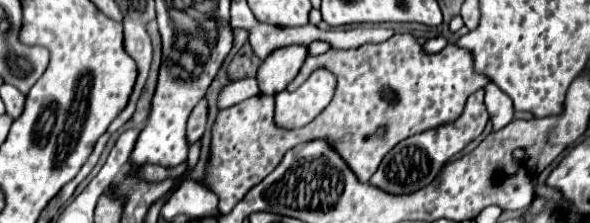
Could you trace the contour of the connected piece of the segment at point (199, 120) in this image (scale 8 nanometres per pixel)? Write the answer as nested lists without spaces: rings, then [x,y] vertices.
[[[203,97],[191,117],[189,117],[189,123],[187,123],[187,137],[189,137],[189,143],[195,143],[203,133],[205,133],[205,127],[207,127],[207,99]]]

